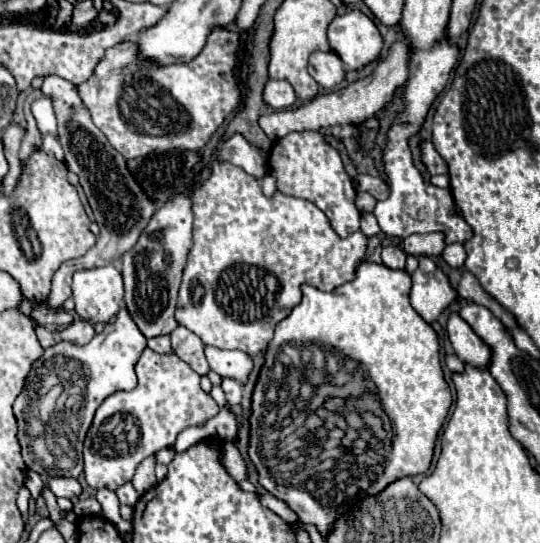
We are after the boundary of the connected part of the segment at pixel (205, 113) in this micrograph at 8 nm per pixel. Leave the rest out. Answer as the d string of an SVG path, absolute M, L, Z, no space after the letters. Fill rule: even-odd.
M217 28L207 38L201 54L189 64L155 66L137 60L137 66L129 70L137 46L133 46L133 42L121 42L105 52L93 78L77 86L77 90L93 124L127 160L175 148L201 150L213 132L239 106L241 94L233 76L237 46L239 36L235 32ZM97 78L101 78L101 86L97 86Z

